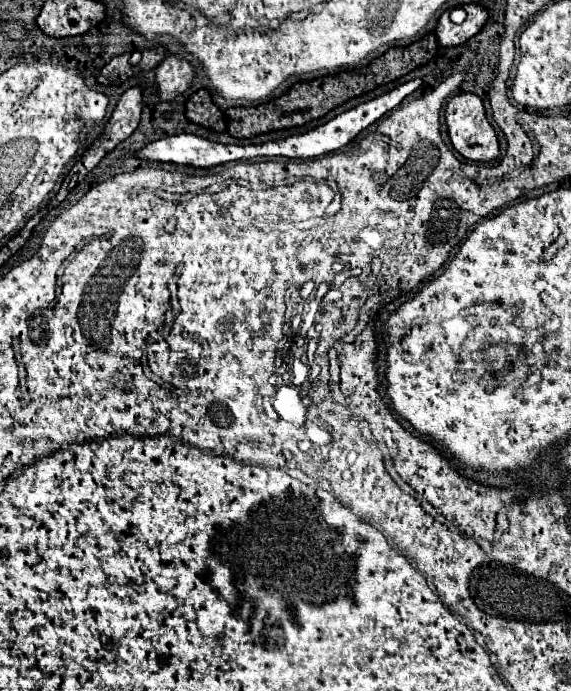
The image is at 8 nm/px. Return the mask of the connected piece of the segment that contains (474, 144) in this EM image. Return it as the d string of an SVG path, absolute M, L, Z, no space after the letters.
M464 92L464 94L452 96L448 100L448 104L446 104L444 116L446 116L446 126L448 126L450 142L452 142L454 150L460 156L464 156L466 160L472 160L472 162L490 162L490 160L498 158L500 148L498 148L496 132L490 126L488 118L486 118L486 112L484 112L484 106L482 106L482 100L476 94Z

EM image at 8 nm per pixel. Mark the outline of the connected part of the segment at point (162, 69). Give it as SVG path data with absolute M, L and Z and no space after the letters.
M168 56L156 68L156 84L158 84L158 98L162 102L174 100L182 94L194 78L194 70L186 60L178 60L176 56Z

